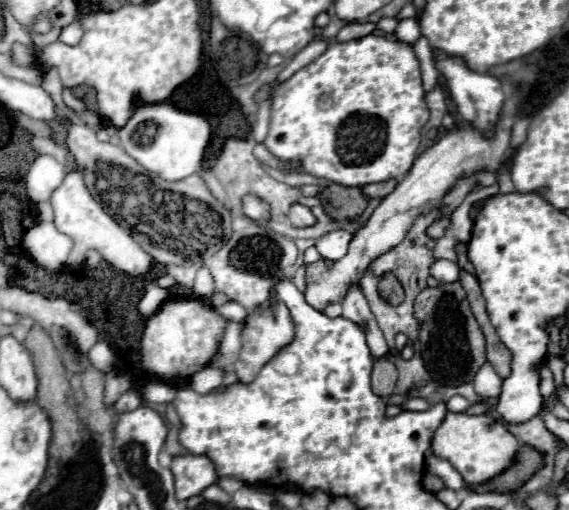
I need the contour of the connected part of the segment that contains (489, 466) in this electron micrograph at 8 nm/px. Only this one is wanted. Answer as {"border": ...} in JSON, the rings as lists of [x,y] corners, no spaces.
{"border":[[[448,412],[442,426],[436,430],[432,438],[434,456],[450,462],[454,470],[458,470],[464,482],[470,486],[482,484],[492,476],[500,474],[502,470],[506,470],[512,464],[516,450],[518,450],[518,440],[508,432],[504,424],[500,424],[488,414],[470,416],[470,414]]]}

